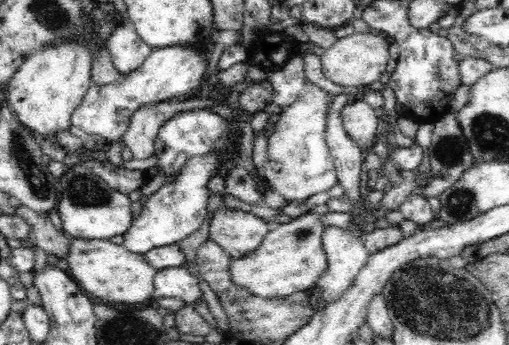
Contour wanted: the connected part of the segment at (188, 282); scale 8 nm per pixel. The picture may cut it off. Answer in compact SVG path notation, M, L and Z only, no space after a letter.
M167 267L156 271L152 303L169 296L179 297L191 306L195 300L203 299L197 277L184 267Z

